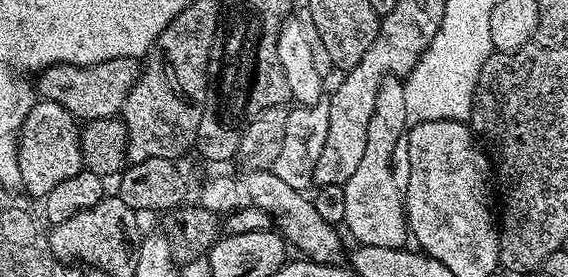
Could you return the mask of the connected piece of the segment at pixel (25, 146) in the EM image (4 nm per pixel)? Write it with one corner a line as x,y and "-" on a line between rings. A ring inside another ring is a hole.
40,99
38,103
28,112
26,109
22,117
21,127
17,132
17,157
19,176
27,183
26,191
32,197
42,198
53,186
73,174
71,156
73,160
77,152
77,121
69,114
69,110
65,110
57,102

